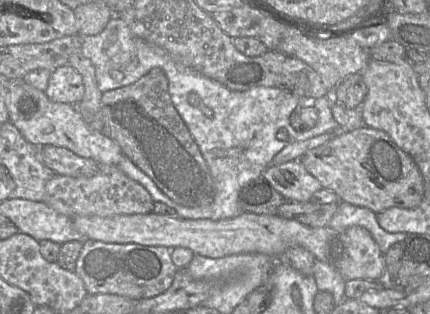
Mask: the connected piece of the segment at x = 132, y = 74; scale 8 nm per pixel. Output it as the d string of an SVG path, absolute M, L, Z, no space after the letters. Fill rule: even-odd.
M113 16L101 33L81 36L81 51L83 56L94 64L98 88L102 93L129 86L155 67L165 72L175 109L185 122L209 167L215 190L213 201L205 207L181 206L166 196L127 156L124 155L118 167L129 178L140 183L155 202L173 208L184 219L217 221L237 217L243 213L238 202L241 188L250 181L260 178L274 156L286 145L324 133L339 132L339 124L332 115L332 100L327 95L311 101L277 87L257 86L246 91L230 90L221 83L180 65L162 47L135 37L120 16ZM111 33L117 33L120 43L120 51L113 57L109 57L104 48L104 43ZM114 69L123 73L123 80L116 81L112 78L111 71ZM191 93L199 96L201 99L199 104L196 101L193 103L189 101ZM304 102L311 102L315 107L318 122L312 128L297 131L291 126L290 115L294 111L299 111Z

